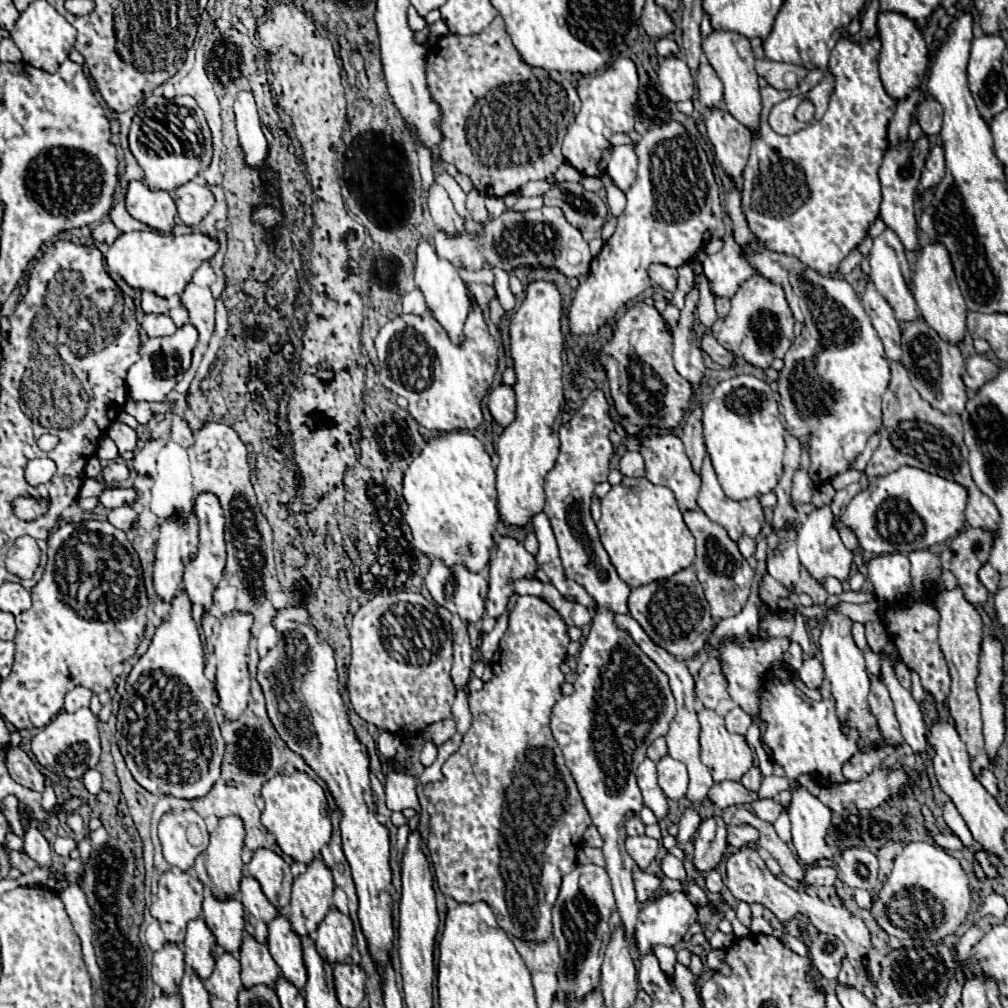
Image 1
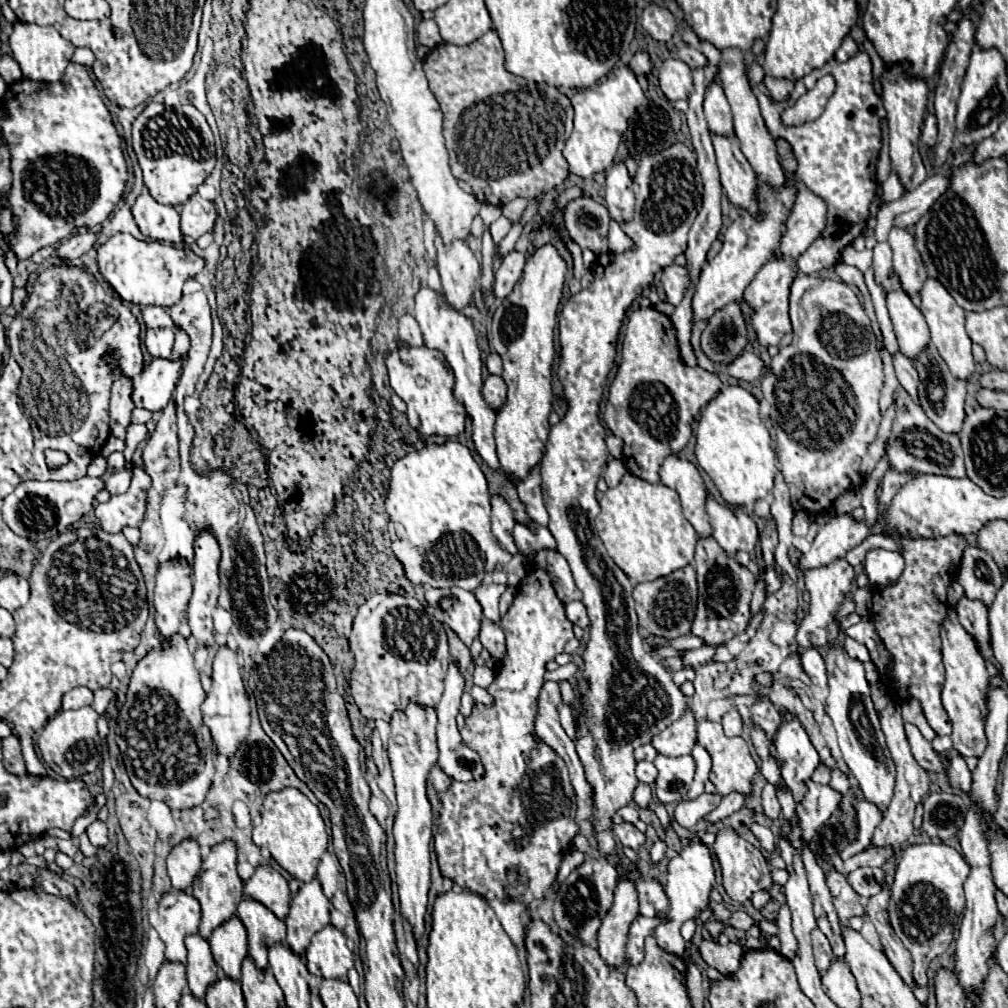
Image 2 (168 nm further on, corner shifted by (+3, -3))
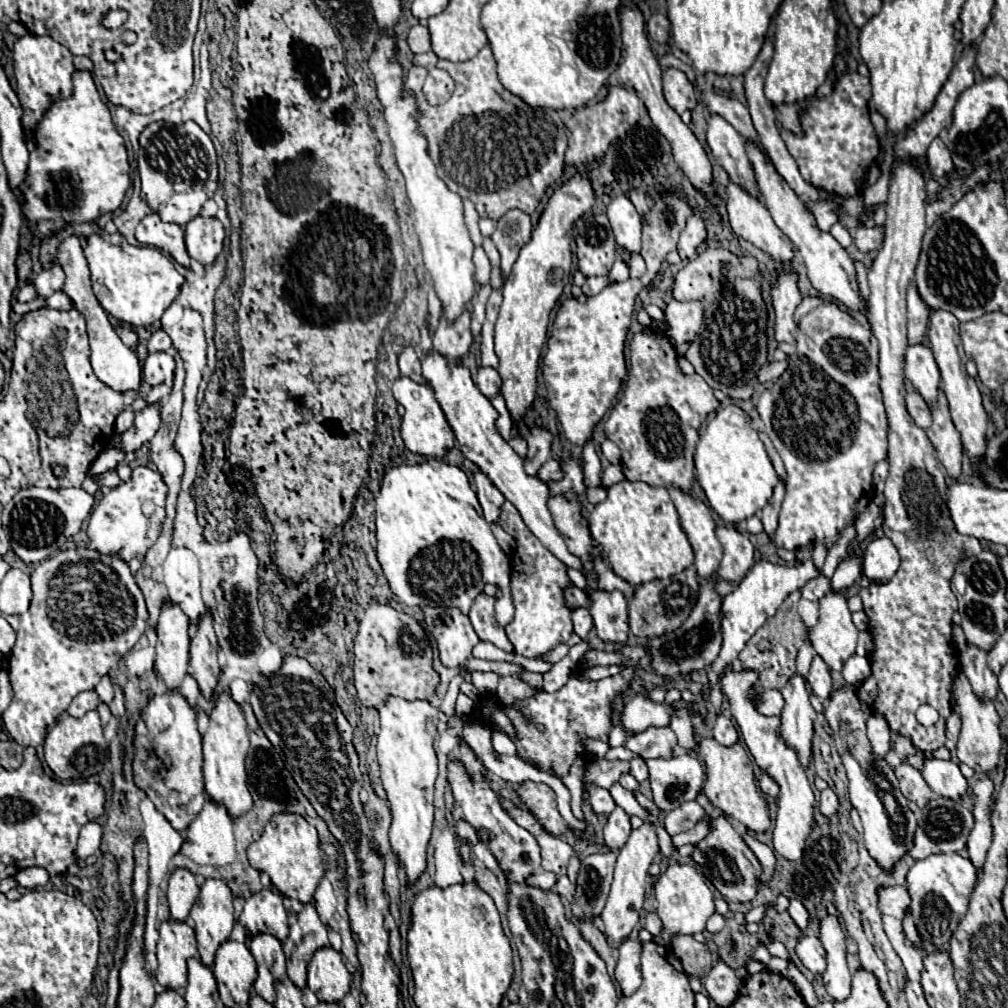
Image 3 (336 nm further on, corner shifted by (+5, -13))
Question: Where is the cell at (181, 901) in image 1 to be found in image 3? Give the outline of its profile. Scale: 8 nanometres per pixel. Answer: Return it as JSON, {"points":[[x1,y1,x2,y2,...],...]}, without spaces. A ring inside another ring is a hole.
{"points":[[167,920,159,928,157,942,157,962,159,968,155,972,157,982,163,988,177,990,187,984,187,960,197,956,195,930,177,920]]}

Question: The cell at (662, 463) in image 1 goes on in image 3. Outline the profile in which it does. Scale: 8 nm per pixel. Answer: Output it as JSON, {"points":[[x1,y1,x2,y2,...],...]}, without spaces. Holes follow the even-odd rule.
{"points":[[669,488,675,508,681,516,681,526,695,550,695,568,701,578,711,578,723,558,723,546,715,536,715,522,709,508,693,494,685,494,677,488]]}

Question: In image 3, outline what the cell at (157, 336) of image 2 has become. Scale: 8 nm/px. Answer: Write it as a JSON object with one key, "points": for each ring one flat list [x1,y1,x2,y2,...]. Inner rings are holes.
{"points":[[149,354,143,366,143,378,149,386,159,386,163,382,171,384,175,374,175,360,171,354]]}

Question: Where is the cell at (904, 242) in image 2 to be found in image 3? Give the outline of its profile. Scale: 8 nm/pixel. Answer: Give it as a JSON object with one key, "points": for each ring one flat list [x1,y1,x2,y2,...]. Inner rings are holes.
{"points":[[915,286,909,288,907,292,907,318,909,318,909,344,923,344,925,342,925,332,929,326,929,308,917,294]]}

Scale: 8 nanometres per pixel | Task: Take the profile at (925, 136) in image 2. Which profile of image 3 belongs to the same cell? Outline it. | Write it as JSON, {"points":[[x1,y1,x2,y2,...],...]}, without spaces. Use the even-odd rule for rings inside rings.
{"points":[[935,138,931,142,931,146,927,150,927,162,929,162,929,168,935,178,947,178,955,170,953,162,951,162,951,154,941,138]]}

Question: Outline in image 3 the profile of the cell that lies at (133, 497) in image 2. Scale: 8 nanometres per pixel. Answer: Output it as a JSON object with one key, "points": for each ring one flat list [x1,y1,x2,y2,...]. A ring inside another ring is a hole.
{"points":[[147,466,135,468,131,480,111,488,99,500,99,506,91,512,87,526,89,548,101,554,117,554,123,562,129,562,131,558,143,558,163,530,165,498,167,484,163,482,161,474]]}

